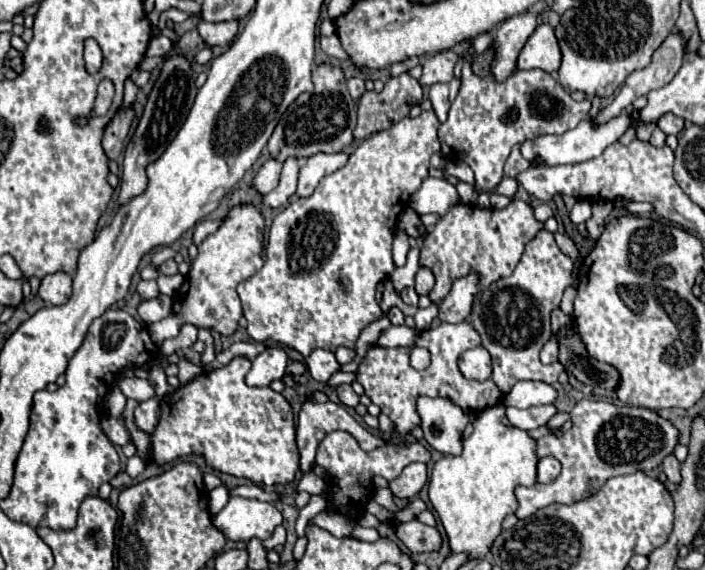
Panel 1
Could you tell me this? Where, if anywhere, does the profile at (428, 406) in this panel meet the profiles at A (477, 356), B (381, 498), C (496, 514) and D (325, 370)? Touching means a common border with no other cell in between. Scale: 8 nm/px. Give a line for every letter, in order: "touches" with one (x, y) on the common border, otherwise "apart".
A: apart
B: apart
C: touches (455, 455)
D: apart

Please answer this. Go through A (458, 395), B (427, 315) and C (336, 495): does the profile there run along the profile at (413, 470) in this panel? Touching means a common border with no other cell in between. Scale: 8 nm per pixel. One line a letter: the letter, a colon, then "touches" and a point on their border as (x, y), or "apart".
A: apart
B: apart
C: touches (404, 467)

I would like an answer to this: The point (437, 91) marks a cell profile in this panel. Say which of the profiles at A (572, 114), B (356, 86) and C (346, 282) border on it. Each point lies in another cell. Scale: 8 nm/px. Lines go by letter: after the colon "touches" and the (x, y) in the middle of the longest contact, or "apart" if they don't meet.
A: touches (452, 102)
B: apart
C: touches (436, 115)

